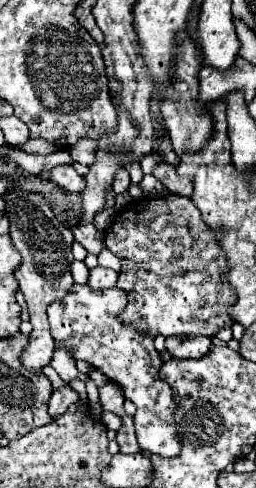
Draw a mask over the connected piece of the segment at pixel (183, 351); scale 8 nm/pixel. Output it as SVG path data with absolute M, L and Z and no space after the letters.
M193 336L187 340L179 340L179 338L169 338L165 342L167 352L173 358L187 358L187 360L197 360L201 356L205 356L211 348L211 338L207 336Z

